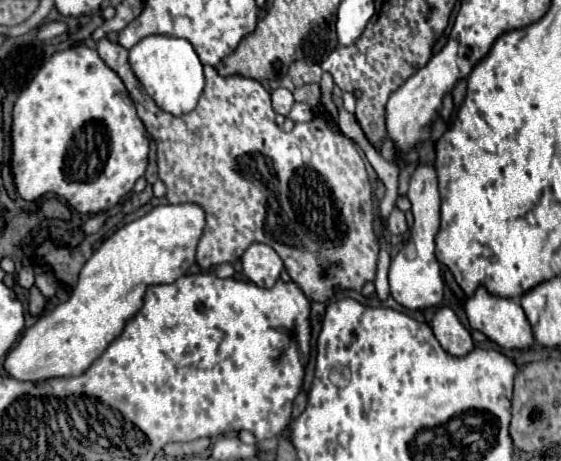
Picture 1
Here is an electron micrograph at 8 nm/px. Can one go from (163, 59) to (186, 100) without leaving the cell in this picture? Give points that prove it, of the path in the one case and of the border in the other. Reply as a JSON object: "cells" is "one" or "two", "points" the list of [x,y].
{"cells":"one","points":[[186,99]]}

